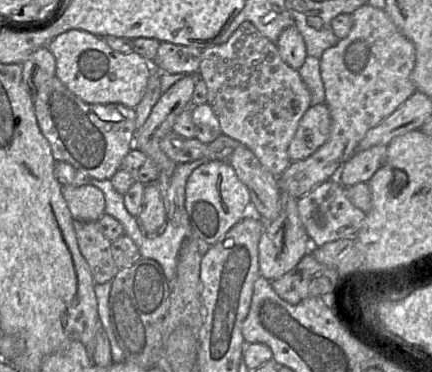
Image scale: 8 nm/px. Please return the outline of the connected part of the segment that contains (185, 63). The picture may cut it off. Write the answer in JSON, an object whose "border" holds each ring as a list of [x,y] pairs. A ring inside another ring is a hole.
{"border":[[[161,42],[153,67],[170,74],[198,74],[202,52],[197,47]]]}

